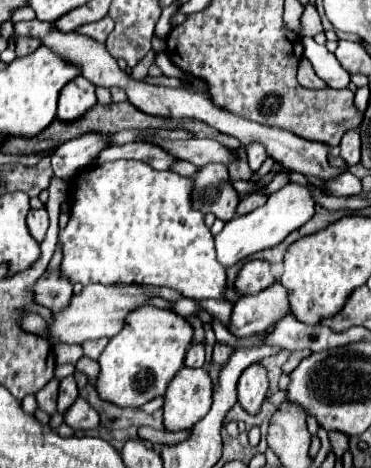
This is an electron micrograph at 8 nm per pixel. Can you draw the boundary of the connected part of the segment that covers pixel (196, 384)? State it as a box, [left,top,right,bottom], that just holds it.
[163,369,213,431]

